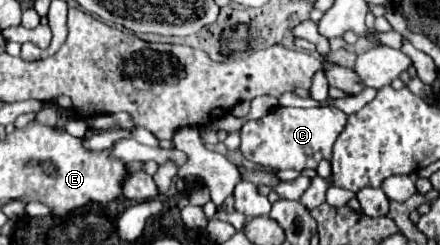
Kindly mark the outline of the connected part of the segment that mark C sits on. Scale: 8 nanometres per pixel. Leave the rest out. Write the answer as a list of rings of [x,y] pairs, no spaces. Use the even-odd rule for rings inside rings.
[[[278,107],[258,121],[246,121],[242,131],[240,151],[248,161],[266,169],[316,169],[320,159],[330,159],[334,141],[346,127],[346,113],[338,107]]]

